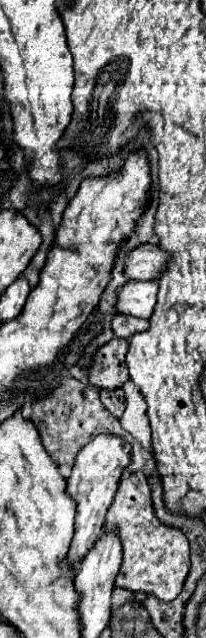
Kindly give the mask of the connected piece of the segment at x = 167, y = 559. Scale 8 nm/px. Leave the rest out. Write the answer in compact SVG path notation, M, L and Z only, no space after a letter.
M136 472L120 482L112 508L106 514L106 528L112 526L118 528L118 536L124 546L124 560L116 576L116 586L126 588L134 594L144 592L156 596L158 600L172 602L182 592L184 580L190 570L188 540L180 530L164 526L156 518L150 500L150 486L144 472Z

